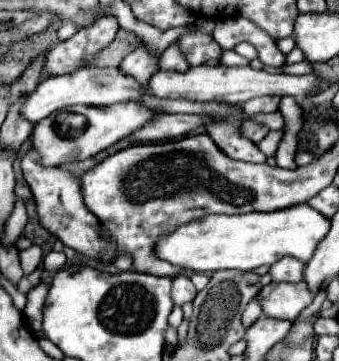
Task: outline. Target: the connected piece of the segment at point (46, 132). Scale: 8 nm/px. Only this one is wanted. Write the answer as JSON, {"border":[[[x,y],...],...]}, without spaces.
{"border":[[[128,101],[128,103],[116,103],[116,105],[108,106],[86,106],[86,105],[72,105],[68,107],[69,113],[82,114],[87,118],[86,131],[78,137],[78,139],[62,139],[56,135],[54,131],[54,115],[48,115],[46,119],[34,123],[34,133],[30,135],[30,143],[32,149],[38,151],[40,155],[40,163],[44,167],[60,167],[64,163],[72,163],[72,161],[82,161],[88,159],[100,151],[104,151],[106,147],[114,145],[116,141],[124,139],[128,133],[136,131],[140,125],[144,125],[150,117],[154,117],[156,113],[144,109],[142,105]]]}

